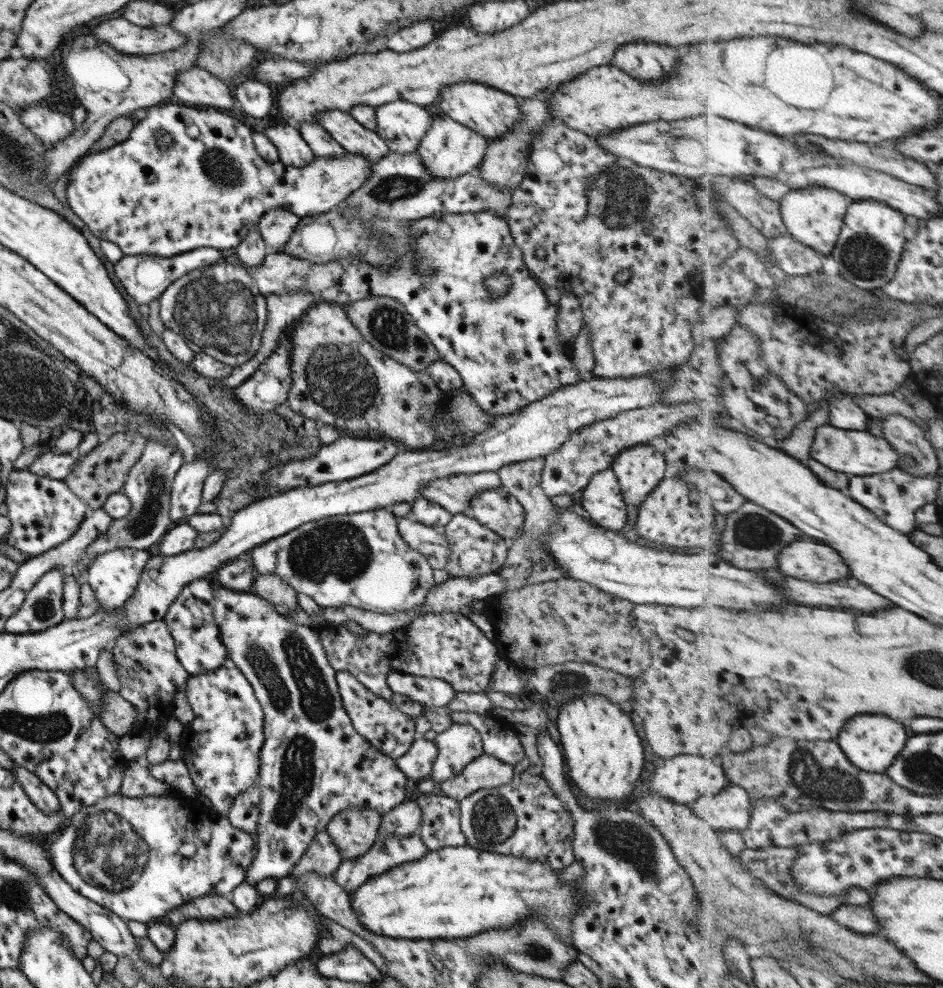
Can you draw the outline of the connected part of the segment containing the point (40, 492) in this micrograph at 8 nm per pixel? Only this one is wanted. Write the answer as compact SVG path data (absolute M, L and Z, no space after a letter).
M21 469L8 475L3 503L7 505L10 529L5 543L26 554L26 560L50 551L73 536L84 520L85 501L79 499L62 480L39 477Z

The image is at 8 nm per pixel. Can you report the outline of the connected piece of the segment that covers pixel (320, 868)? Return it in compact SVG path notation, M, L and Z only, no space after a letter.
M323 830L318 832L309 843L307 850L294 864L288 876L297 878L304 872L316 872L319 876L332 875L342 861L335 845Z

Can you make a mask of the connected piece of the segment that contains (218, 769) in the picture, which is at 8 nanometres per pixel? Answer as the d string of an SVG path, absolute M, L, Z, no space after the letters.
M215 668L214 671L205 671L189 675L185 684L186 699L193 712L193 719L187 725L180 737L184 751L182 758L187 772L194 782L198 796L204 796L211 803L211 809L222 816L226 816L232 800L246 788L254 786L258 776L259 752L264 741L262 733L262 708L255 698L251 685L239 672L238 668Z

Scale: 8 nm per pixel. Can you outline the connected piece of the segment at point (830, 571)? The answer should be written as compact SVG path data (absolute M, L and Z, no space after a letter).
M799 542L790 546L779 556L779 570L785 576L811 582L833 582L851 576L849 566L831 546L815 542Z

